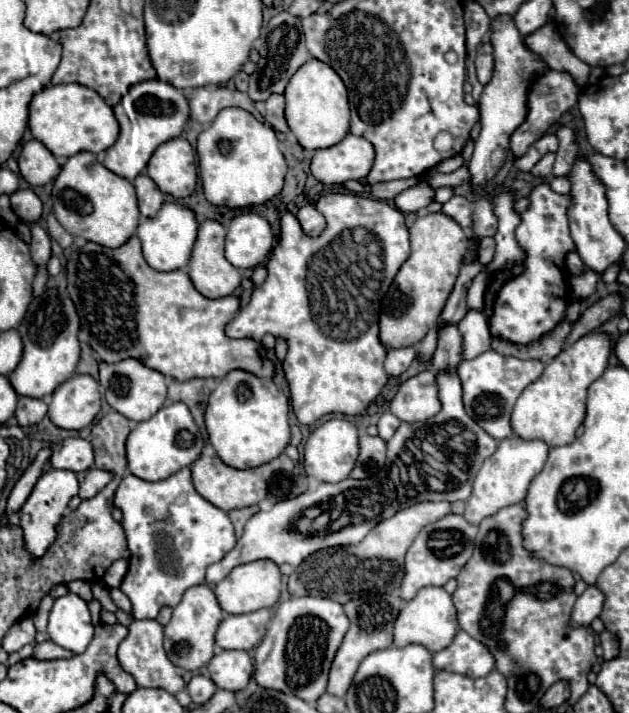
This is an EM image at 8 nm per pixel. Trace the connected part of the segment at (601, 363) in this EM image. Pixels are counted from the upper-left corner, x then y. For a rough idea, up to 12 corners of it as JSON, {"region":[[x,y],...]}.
{"region":[[607,333],[565,347],[519,395],[521,439],[567,445],[587,387],[607,369]]}

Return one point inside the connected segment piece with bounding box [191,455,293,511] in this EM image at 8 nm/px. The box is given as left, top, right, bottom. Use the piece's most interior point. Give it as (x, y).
(228, 488)

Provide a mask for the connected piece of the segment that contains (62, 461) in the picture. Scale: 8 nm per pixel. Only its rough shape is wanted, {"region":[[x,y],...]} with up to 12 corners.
{"region":[[65,439],[53,447],[51,465],[75,473],[95,465],[87,439]]}

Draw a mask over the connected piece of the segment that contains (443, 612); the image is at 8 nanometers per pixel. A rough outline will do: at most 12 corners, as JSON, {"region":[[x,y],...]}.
{"region":[[423,587],[399,613],[395,647],[449,647],[459,625],[443,587]]}

